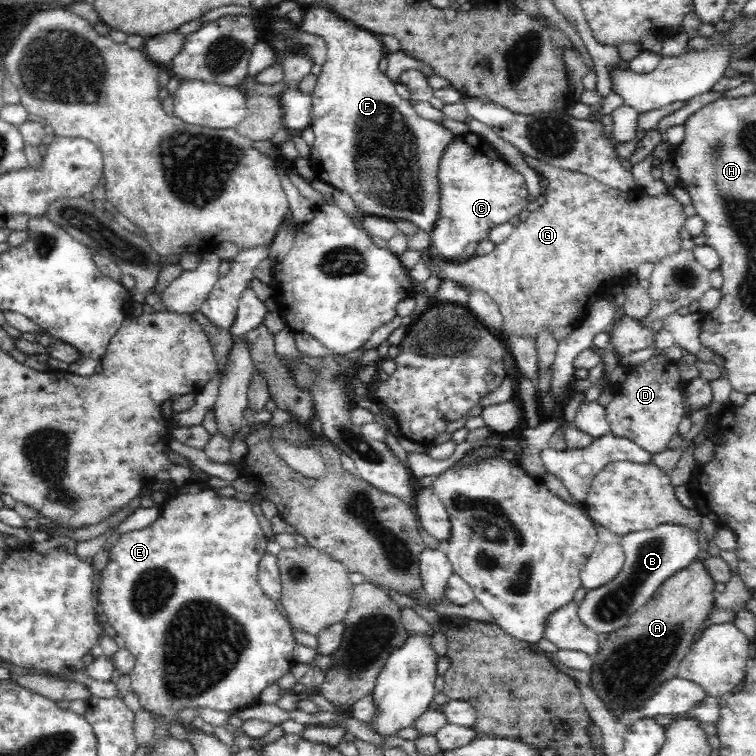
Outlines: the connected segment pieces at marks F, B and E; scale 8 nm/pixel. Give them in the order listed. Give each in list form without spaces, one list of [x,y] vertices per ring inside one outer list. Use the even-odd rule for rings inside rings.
[[[312,6],[305,14],[301,28],[307,33],[322,37],[326,42],[326,62],[311,93],[313,107],[309,127],[314,133],[310,150],[314,178],[346,192],[355,203],[361,216],[385,218],[391,221],[408,220],[420,230],[434,229],[438,221],[438,164],[446,146],[454,141],[455,134],[435,120],[422,118],[409,100],[402,99],[394,89],[395,82],[378,69],[378,61],[385,54],[374,33],[347,24],[326,8]]]
[[[662,523],[652,530],[628,533],[621,537],[621,543],[625,552],[625,563],[620,572],[600,588],[588,590],[578,603],[580,621],[596,635],[610,634],[626,626],[629,616],[644,606],[670,575],[690,566],[700,552],[696,533],[676,523]]]
[[[190,481],[179,488],[178,493],[170,497],[160,509],[160,516],[150,526],[119,536],[115,546],[109,551],[109,562],[102,570],[102,584],[100,584],[102,614],[106,615],[117,635],[124,638],[124,647],[134,657],[134,668],[129,672],[131,690],[138,696],[142,710],[149,712],[154,720],[154,737],[150,747],[153,747],[153,743],[170,737],[170,727],[178,723],[177,715],[186,708],[210,708],[218,712],[230,712],[259,702],[262,690],[270,684],[277,683],[278,679],[288,674],[290,668],[296,664],[293,650],[297,645],[290,622],[283,614],[280,614],[275,601],[262,590],[258,582],[258,564],[266,552],[266,542],[269,538],[264,535],[252,505],[248,501],[239,502],[236,498],[218,496],[215,490],[206,486],[205,483]],[[192,604],[202,610],[178,610],[178,608],[188,608]]]

